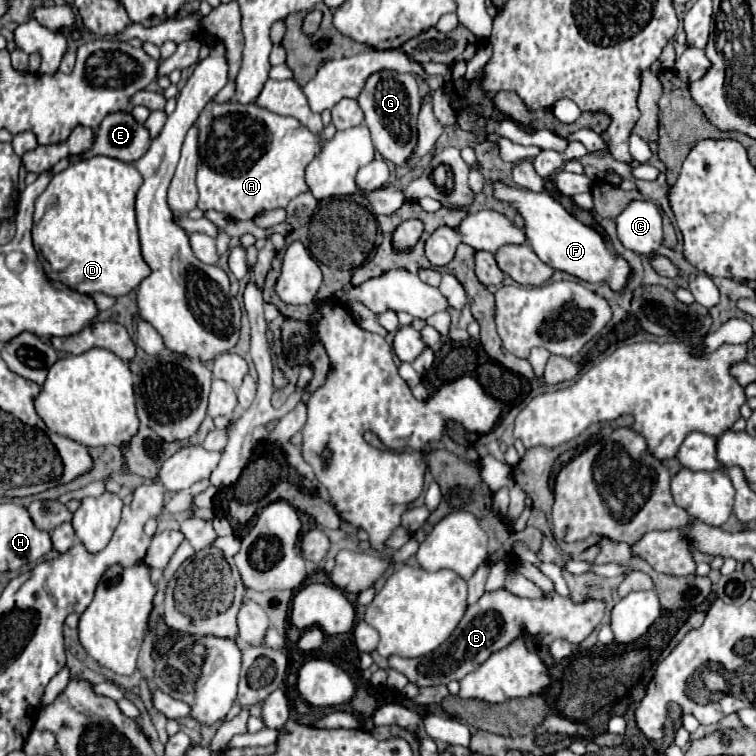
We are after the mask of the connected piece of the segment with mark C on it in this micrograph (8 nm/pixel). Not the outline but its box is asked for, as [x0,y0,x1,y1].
[615,202,663,254]

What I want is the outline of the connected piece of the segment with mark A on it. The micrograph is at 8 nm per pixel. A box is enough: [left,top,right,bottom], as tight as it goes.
[197,102,321,220]

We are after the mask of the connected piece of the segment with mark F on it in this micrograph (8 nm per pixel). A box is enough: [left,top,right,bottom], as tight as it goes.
[495,184,633,292]

